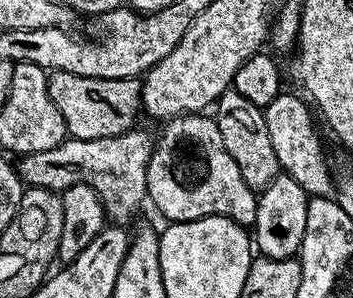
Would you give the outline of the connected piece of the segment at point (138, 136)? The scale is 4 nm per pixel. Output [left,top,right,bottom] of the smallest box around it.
[72,127,155,217]

